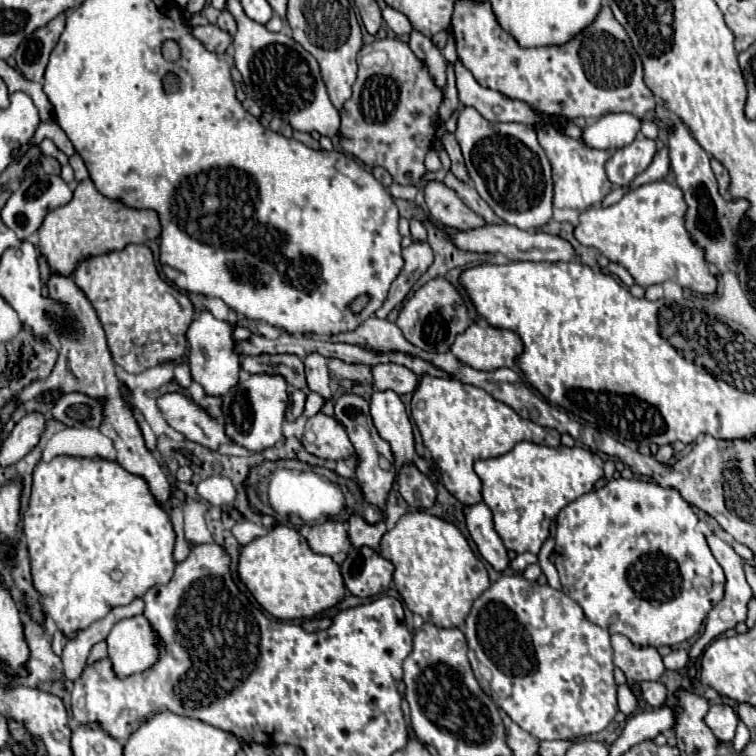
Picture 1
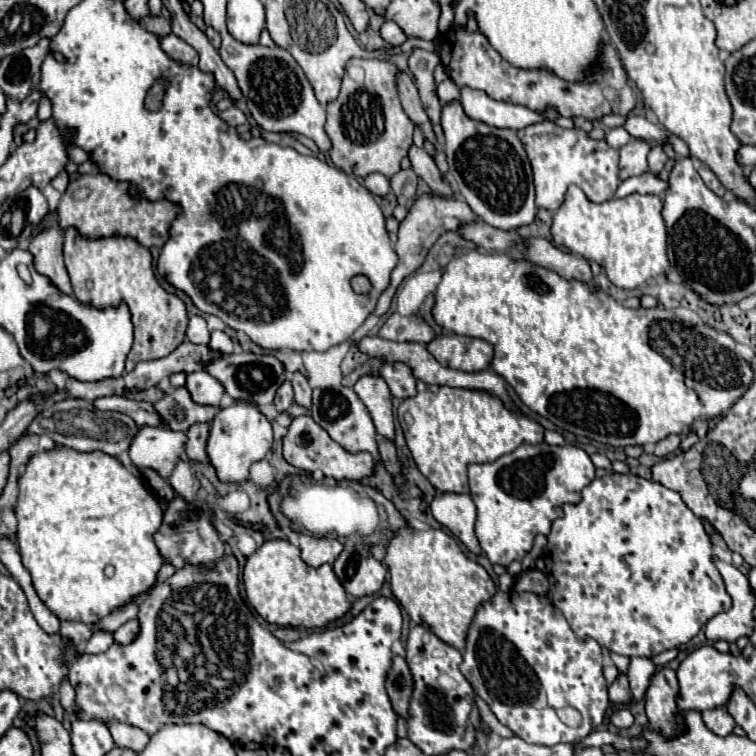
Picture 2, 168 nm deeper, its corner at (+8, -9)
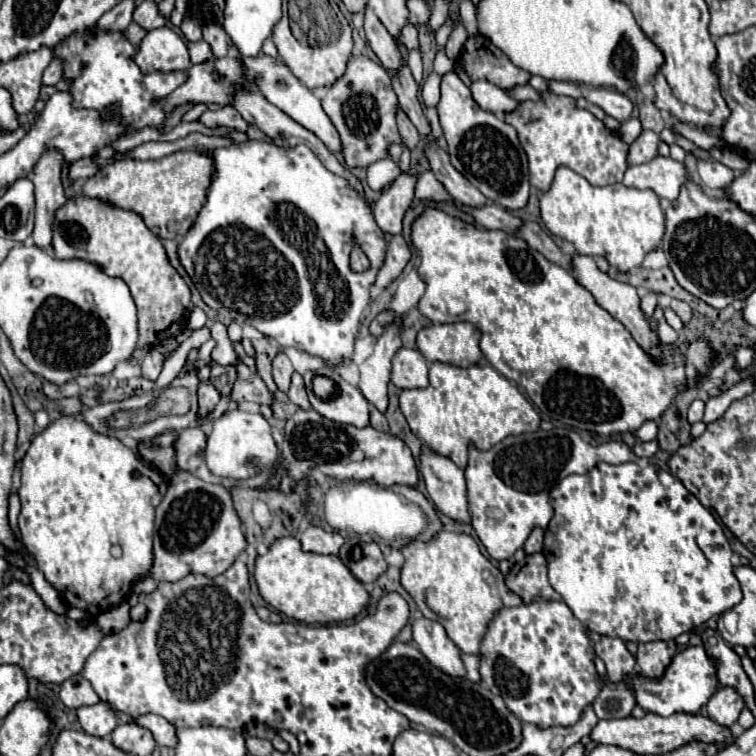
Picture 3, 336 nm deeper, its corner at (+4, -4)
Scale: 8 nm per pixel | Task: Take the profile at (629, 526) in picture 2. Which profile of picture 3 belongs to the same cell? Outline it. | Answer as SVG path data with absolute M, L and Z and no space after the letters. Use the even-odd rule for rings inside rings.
M625 462L619 466L611 464L597 464L593 470L587 474L571 474L561 480L561 484L551 492L549 504L555 510L553 520L549 522L545 530L545 546L543 554L549 564L549 582L555 588L555 592L561 594L563 602L571 608L575 618L579 618L591 632L611 636L611 638L621 638L623 642L669 642L675 640L683 632L695 632L701 628L709 618L723 614L725 610L733 608L735 604L741 602L741 588L737 578L733 576L733 564L731 564L731 546L723 534L723 528L717 524L713 514L701 506L701 502L667 470L661 470L653 464L641 466L639 462Z

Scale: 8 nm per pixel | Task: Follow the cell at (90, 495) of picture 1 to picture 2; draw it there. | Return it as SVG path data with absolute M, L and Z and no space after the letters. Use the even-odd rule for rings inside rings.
M55 445L49 451L41 451L35 453L29 461L27 461L27 469L25 473L19 477L19 497L17 497L17 507L15 507L15 515L17 515L17 545L19 545L19 553L23 557L23 565L27 567L27 571L33 577L33 587L37 589L37 595L41 597L41 601L61 619L61 621L81 621L81 623L95 623L99 619L103 619L105 615L109 615L111 611L123 607L125 603L133 601L139 593L143 593L145 589L149 589L155 583L157 571L163 565L163 557L159 555L155 543L153 543L153 533L161 527L161 519L163 519L163 509L161 503L157 499L155 493L149 491L149 487L141 481L141 477L135 477L135 473L131 469L127 469L117 457L113 455L105 455L103 451L91 451L91 453L81 453L81 451L73 451L71 447L65 445ZM107 565L115 567L115 575L113 577L105 577L103 569Z

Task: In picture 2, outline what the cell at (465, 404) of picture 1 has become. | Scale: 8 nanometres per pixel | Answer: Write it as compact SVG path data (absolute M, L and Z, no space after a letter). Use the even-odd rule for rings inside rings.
M417 381L417 395L401 401L397 417L419 471L437 491L467 493L465 469L469 463L489 463L517 449L521 443L535 445L543 441L543 427L537 421L479 389L457 389Z

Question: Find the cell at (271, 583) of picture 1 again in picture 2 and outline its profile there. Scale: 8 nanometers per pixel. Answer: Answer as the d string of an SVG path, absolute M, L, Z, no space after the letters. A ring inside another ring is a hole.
M287 539L265 541L245 563L243 585L249 603L255 611L273 625L281 627L325 627L327 623L341 619L349 609L351 601L347 591L341 587L331 565L321 565L317 569L309 567L301 555L299 547L291 545Z

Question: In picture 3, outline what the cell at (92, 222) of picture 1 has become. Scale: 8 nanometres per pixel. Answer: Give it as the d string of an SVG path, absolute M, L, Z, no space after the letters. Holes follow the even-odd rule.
M185 150L185 152L173 152L169 156L163 156L161 160L117 160L115 164L107 164L103 170L99 170L93 178L89 178L85 182L85 186L81 188L81 196L87 198L97 198L101 202L107 202L115 208L121 210L129 210L135 212L143 218L145 226L157 236L157 238L171 238L177 240L183 234L187 234L187 230L193 226L195 216L199 214L201 206L205 204L205 194L209 190L209 182L211 182L211 174L213 174L213 160L197 150Z

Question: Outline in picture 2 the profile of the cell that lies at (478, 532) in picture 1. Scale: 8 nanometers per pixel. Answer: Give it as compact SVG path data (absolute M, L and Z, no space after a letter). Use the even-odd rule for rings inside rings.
M437 493L431 501L433 517L459 537L469 551L481 553L475 537L475 505L467 493Z

